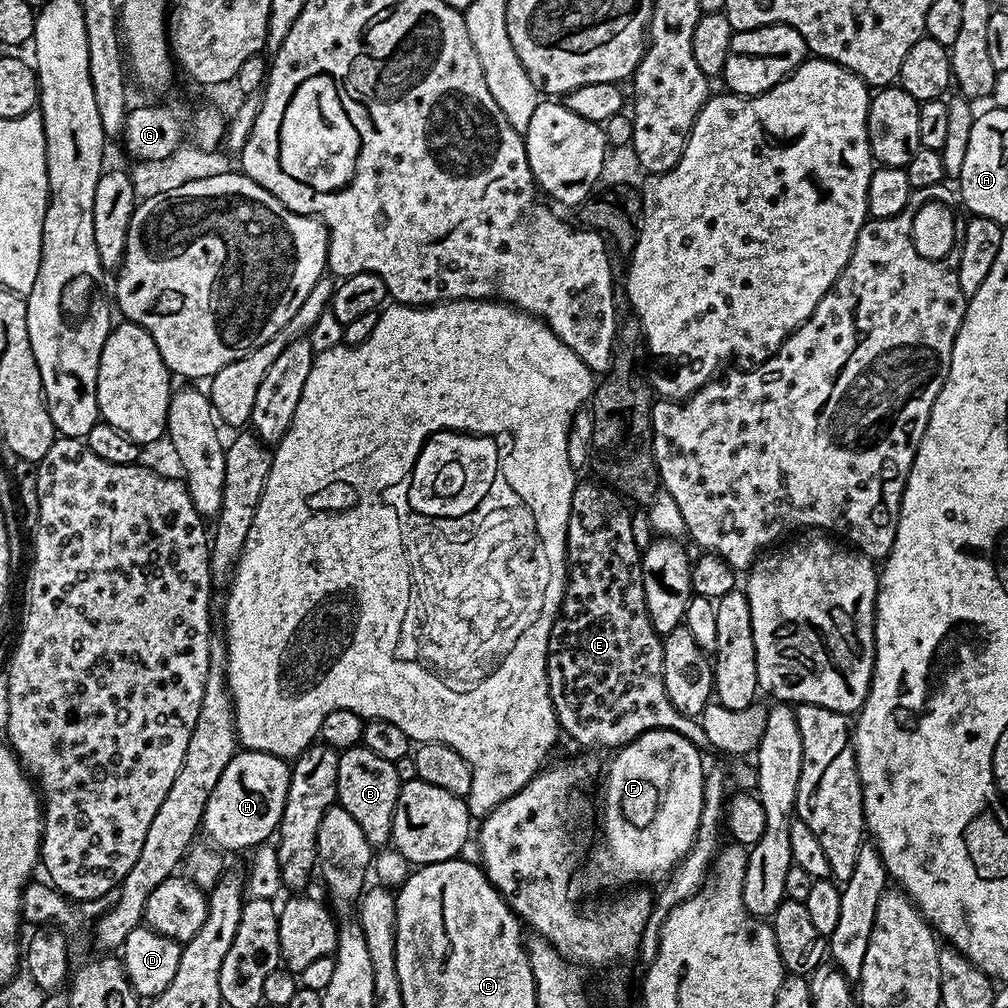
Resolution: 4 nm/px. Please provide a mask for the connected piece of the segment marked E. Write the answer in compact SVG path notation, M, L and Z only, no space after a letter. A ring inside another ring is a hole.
M599 479L584 480L576 484L576 489L570 502L570 518L568 519L568 585L564 588L564 601L561 602L558 615L552 620L552 632L548 636L548 693L556 707L556 720L560 723L560 731L566 737L578 742L582 746L602 746L611 750L627 747L631 741L638 739L647 732L677 732L682 734L684 740L691 742L692 746L702 752L709 751L711 744L706 730L700 725L695 716L687 716L668 703L666 682L662 682L662 650L664 642L659 632L654 630L650 616L646 610L646 594L644 593L644 571L640 565L642 550L634 542L632 529L632 512L615 488L608 487Z

